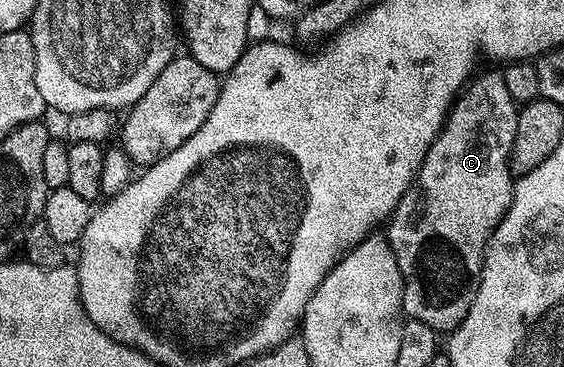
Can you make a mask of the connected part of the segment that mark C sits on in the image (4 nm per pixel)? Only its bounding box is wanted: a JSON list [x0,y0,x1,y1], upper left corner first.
[385,70,520,332]

